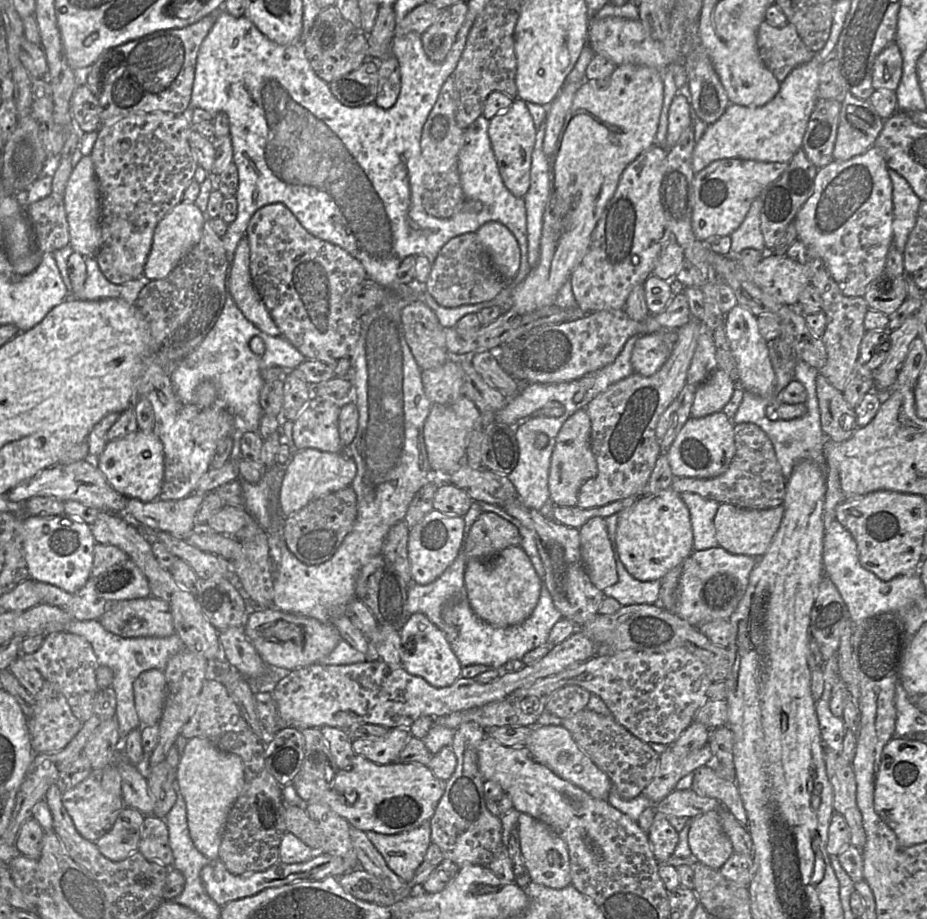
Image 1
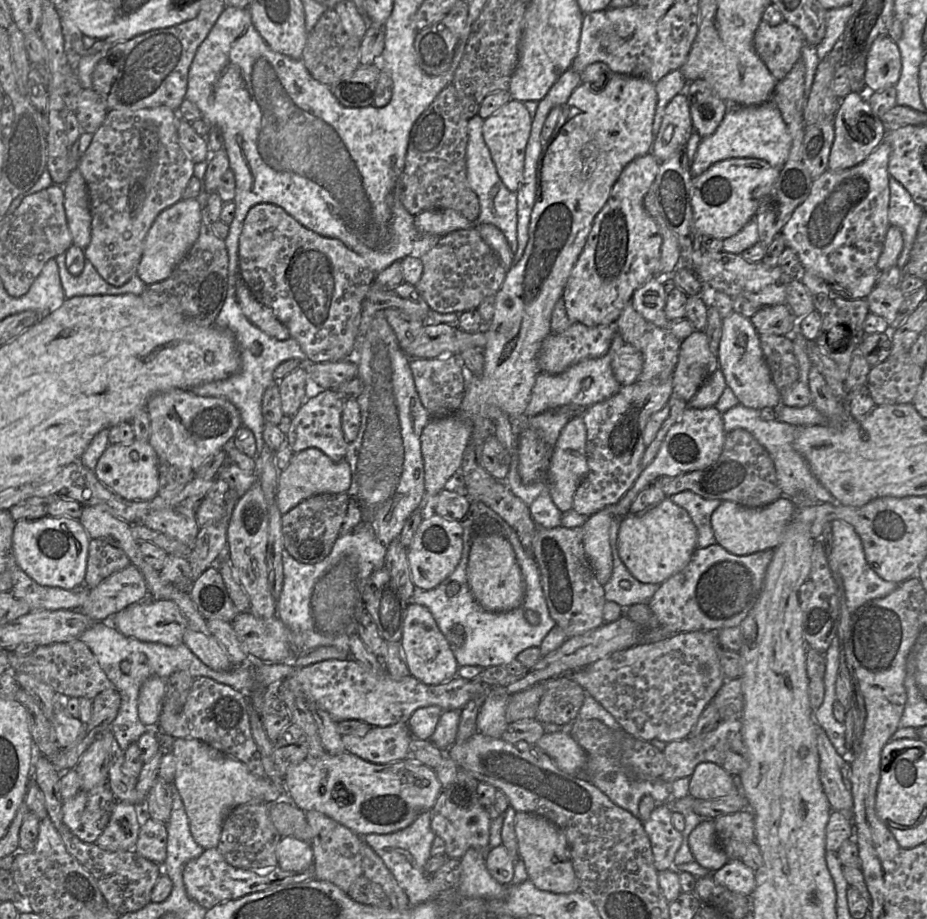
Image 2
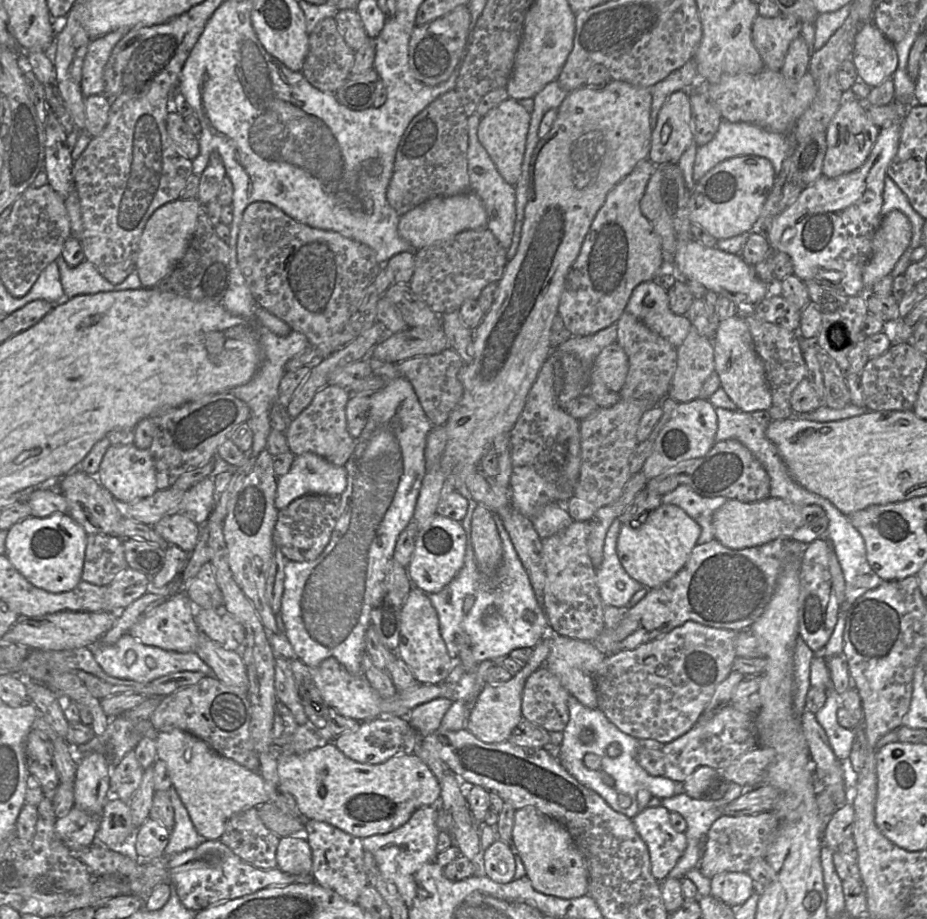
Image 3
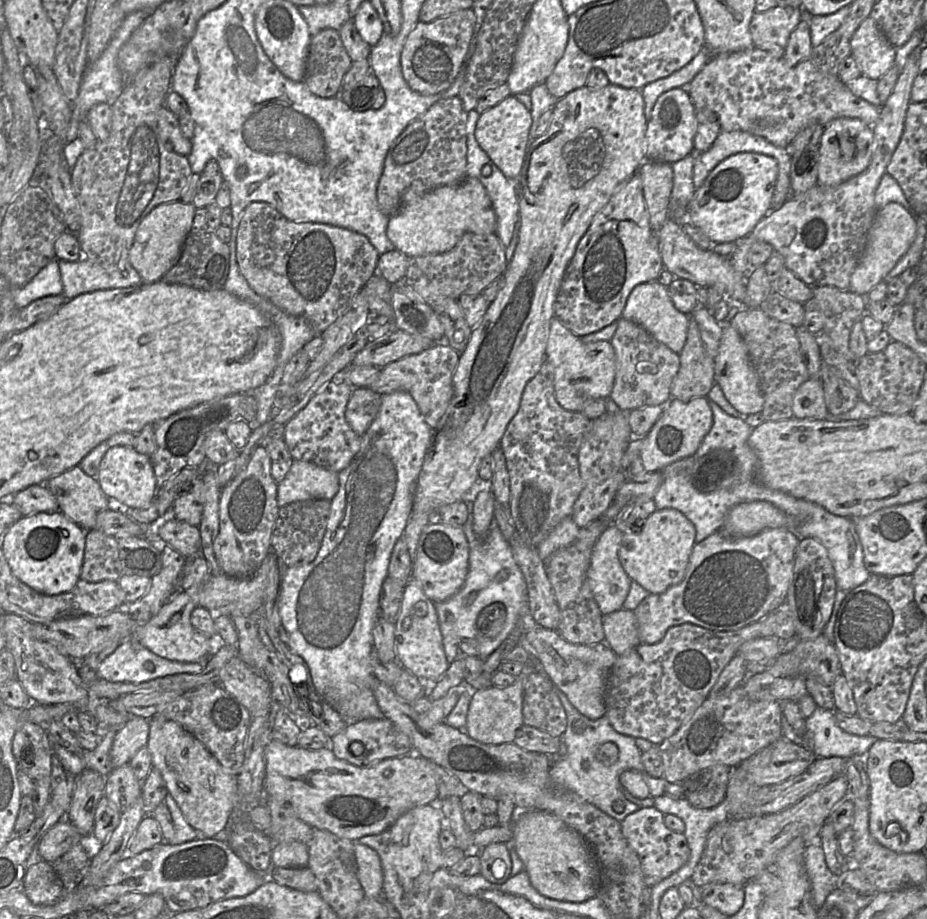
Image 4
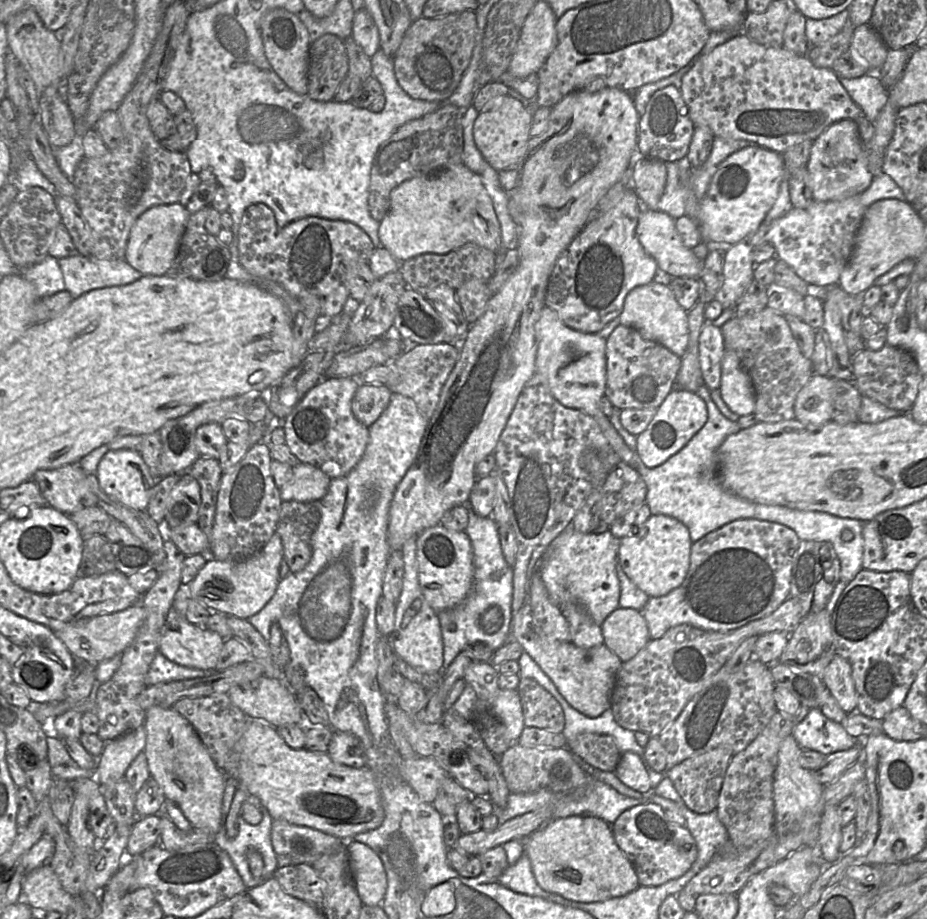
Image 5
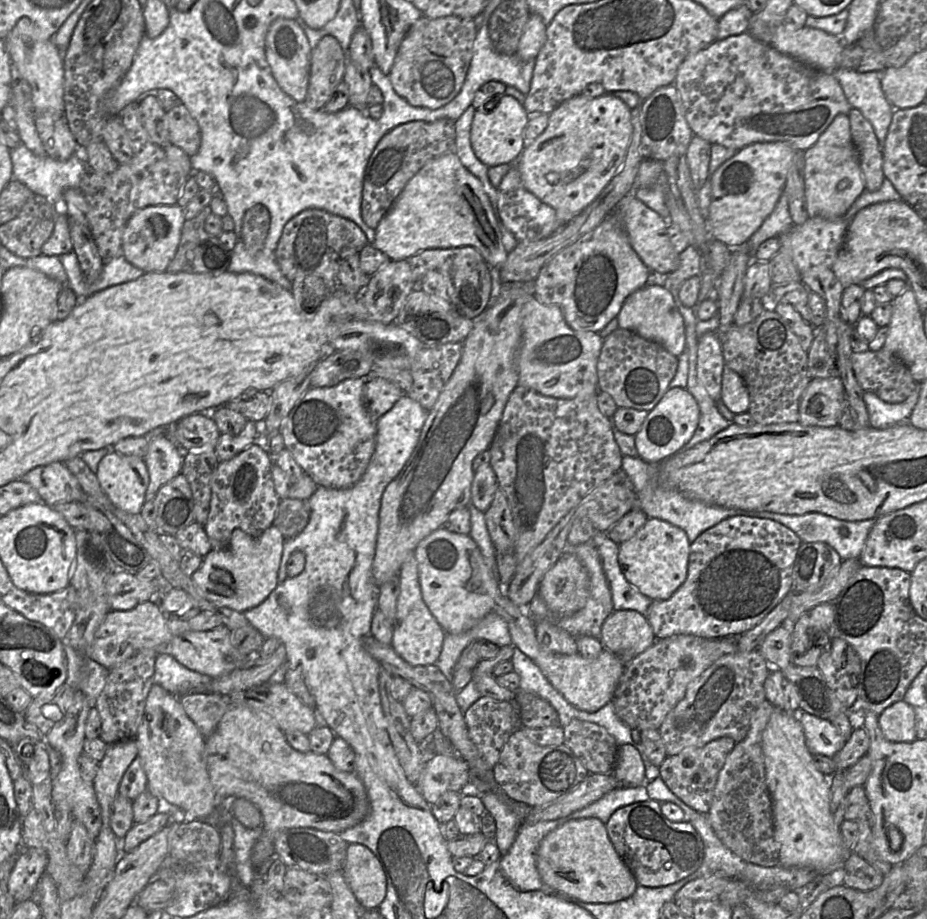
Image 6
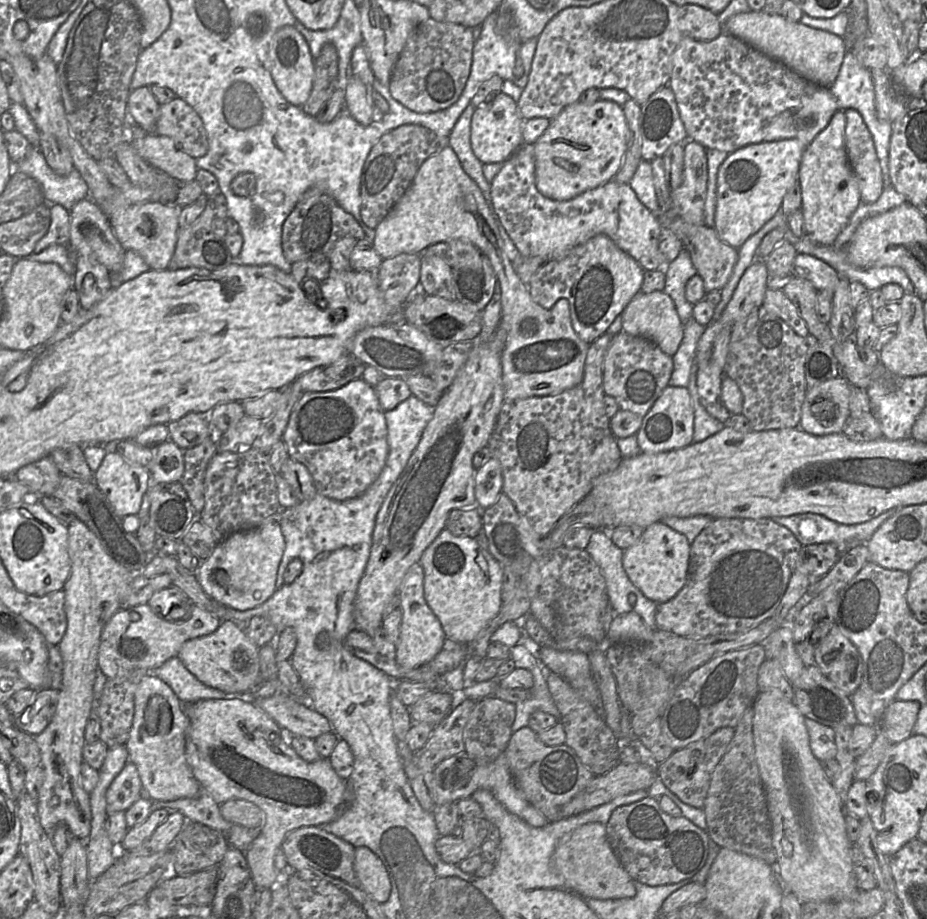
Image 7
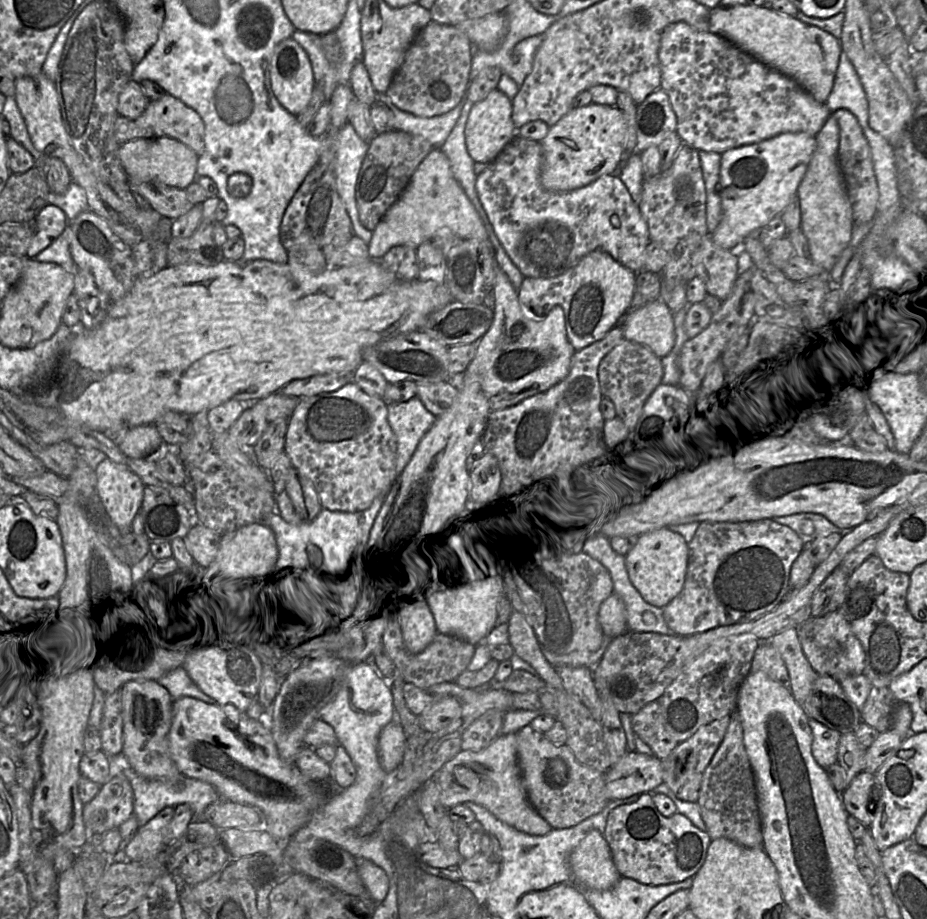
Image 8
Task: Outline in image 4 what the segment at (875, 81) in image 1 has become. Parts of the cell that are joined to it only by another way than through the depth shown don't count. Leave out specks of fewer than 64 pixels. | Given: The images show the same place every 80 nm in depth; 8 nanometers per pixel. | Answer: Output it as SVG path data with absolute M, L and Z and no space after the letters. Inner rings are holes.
M870 17L858 26L850 46L851 55L857 61L862 75L870 79L878 81L895 65L896 48Z

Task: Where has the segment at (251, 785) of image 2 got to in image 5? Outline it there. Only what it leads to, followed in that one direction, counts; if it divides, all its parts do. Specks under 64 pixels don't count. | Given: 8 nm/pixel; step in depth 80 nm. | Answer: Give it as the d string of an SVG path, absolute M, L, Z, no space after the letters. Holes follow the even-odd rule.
M150 707L144 727L144 752L149 771L163 789L165 799L170 799L182 810L192 827L216 834L221 826L225 773L217 767L192 724L172 707Z

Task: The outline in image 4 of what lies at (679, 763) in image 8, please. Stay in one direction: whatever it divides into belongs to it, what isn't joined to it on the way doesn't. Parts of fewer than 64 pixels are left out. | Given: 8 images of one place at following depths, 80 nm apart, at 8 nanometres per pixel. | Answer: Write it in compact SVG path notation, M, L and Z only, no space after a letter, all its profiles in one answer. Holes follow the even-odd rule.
M716 764L689 776L682 782L685 798L696 808L716 807L725 798L731 769Z

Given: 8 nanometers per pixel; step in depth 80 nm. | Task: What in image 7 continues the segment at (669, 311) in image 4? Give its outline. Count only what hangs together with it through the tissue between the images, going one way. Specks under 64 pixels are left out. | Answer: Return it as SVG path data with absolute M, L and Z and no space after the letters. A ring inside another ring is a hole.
M664 291L639 292L621 313L622 331L633 336L653 341L668 356L673 356L683 339L683 324L673 300Z

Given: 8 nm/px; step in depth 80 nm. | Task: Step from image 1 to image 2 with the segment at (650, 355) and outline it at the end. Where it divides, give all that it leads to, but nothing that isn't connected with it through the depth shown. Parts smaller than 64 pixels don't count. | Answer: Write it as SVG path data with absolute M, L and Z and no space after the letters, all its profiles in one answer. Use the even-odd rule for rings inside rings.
M624 344L614 354L612 370L615 379L622 386L638 380L643 367L643 354L630 344Z

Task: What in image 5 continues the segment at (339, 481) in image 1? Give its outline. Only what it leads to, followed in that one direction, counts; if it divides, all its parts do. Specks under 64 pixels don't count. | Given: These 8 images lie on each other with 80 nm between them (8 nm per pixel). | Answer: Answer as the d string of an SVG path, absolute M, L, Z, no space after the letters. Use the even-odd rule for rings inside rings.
M298 463L292 470L292 477L280 489L282 501L311 502L322 500L327 494L331 478L319 468Z

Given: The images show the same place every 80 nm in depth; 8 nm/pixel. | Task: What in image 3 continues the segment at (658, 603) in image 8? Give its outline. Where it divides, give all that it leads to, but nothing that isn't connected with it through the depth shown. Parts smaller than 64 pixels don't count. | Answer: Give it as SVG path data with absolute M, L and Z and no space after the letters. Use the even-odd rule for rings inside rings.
M661 503L657 509L648 513L641 525L621 525L617 541L617 555L628 575L650 590L662 586L682 570L693 548L697 545L700 533L700 526L681 508L675 505Z

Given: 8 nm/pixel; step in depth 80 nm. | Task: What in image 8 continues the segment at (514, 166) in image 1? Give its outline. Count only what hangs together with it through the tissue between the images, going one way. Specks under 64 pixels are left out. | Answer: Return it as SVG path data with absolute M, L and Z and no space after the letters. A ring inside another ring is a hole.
M498 88L492 90L484 100L473 104L465 126L465 142L475 162L491 163L517 135L512 109L512 100Z

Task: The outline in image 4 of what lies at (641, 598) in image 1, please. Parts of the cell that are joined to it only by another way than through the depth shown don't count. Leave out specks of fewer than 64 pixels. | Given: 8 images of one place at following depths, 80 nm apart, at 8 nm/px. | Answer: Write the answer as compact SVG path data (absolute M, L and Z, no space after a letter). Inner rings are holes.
M611 524L600 535L592 549L587 579L603 616L623 608L632 583L619 560L622 535L621 531Z

